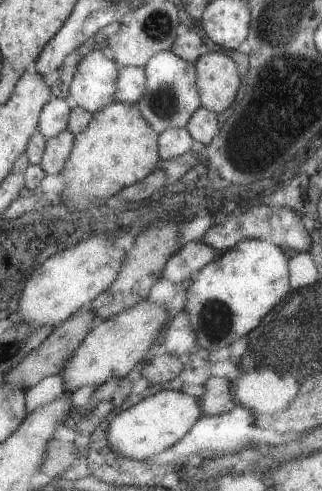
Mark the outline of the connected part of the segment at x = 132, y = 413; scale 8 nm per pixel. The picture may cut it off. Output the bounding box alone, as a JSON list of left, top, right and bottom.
[105,390,201,461]

